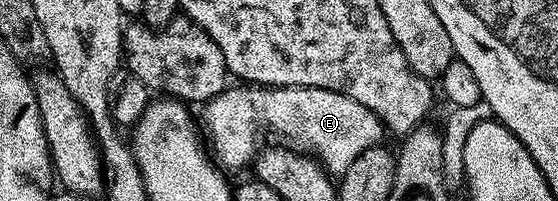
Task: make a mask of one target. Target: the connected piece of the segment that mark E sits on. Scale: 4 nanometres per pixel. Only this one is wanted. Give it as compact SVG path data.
M299 87L232 88L206 102L204 125L202 121L203 136L210 142L215 160L228 171L249 168L255 162L264 132L281 137L287 148L307 151L332 175L344 174L362 151L381 144L386 137L374 111L341 93Z

